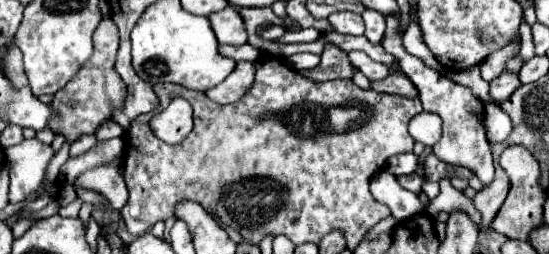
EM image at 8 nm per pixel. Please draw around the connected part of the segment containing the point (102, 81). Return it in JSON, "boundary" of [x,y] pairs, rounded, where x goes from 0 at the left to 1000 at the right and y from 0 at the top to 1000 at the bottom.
{"boundary":[[[202,71],[184,79],[180,110],[169,134],[173,165],[173,213],[166,236],[144,276],[144,291],[107,362],[100,362],[97,394],[89,402],[93,425],[100,425],[100,472],[86,488],[86,504],[97,528],[107,528],[118,543],[118,559],[133,567],[151,528],[173,535],[177,504],[188,480],[206,472],[206,441],[224,417],[224,394],[231,378],[231,339],[224,331],[220,299],[209,283],[209,220],[217,189],[217,118],[209,110],[209,87]]]}

